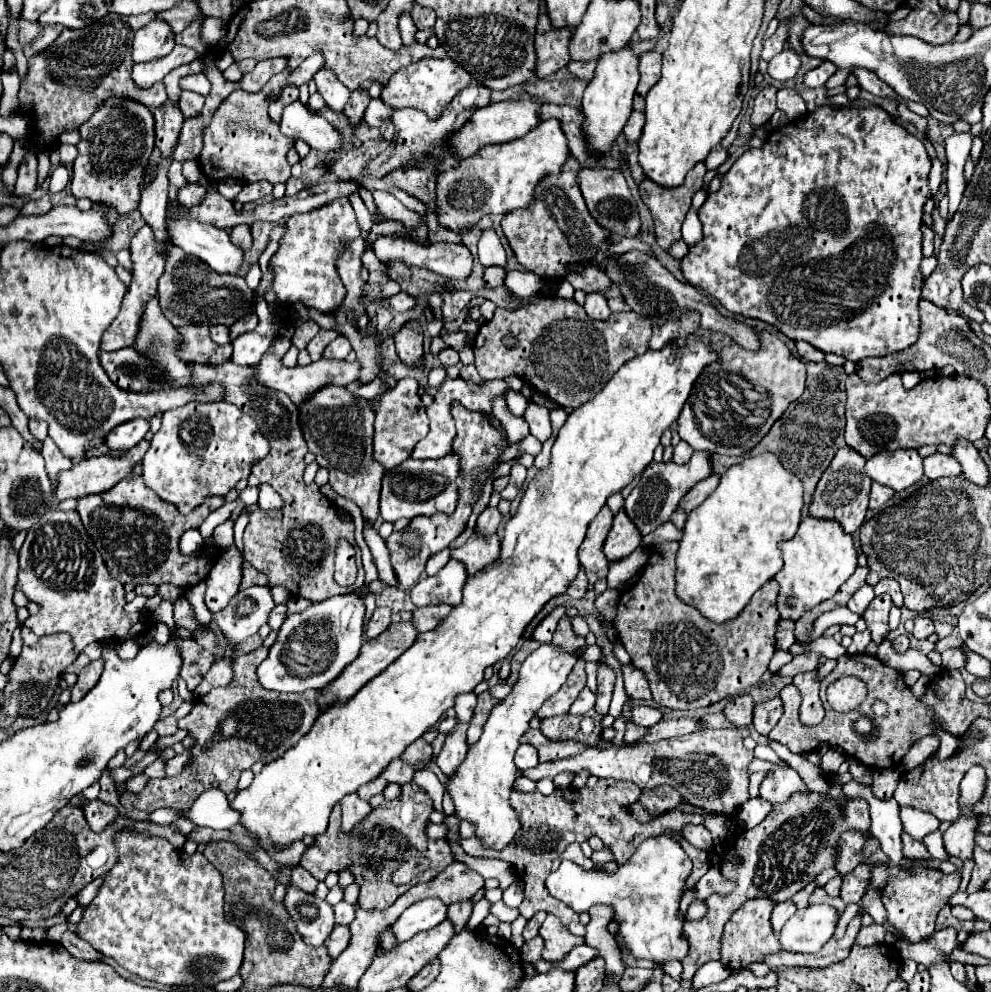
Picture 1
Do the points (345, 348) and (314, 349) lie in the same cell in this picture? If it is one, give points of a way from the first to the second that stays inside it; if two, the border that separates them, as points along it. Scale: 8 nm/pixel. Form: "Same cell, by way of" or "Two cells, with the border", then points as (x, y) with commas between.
Two cells, with the border (323, 357), (324, 350), (328, 347), (328, 344), (330, 344), (330, 342), (333, 342), (339, 335)

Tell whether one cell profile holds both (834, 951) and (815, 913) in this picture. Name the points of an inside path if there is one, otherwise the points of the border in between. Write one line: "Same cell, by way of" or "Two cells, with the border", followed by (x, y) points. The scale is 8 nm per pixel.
Two cells, with the border (783, 949), (793, 953), (813, 954), (818, 953), (831, 939), (833, 939)

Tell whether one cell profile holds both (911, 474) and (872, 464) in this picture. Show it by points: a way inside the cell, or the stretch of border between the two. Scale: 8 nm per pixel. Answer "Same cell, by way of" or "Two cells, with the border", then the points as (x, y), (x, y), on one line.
Same cell, by way of (892, 471)

